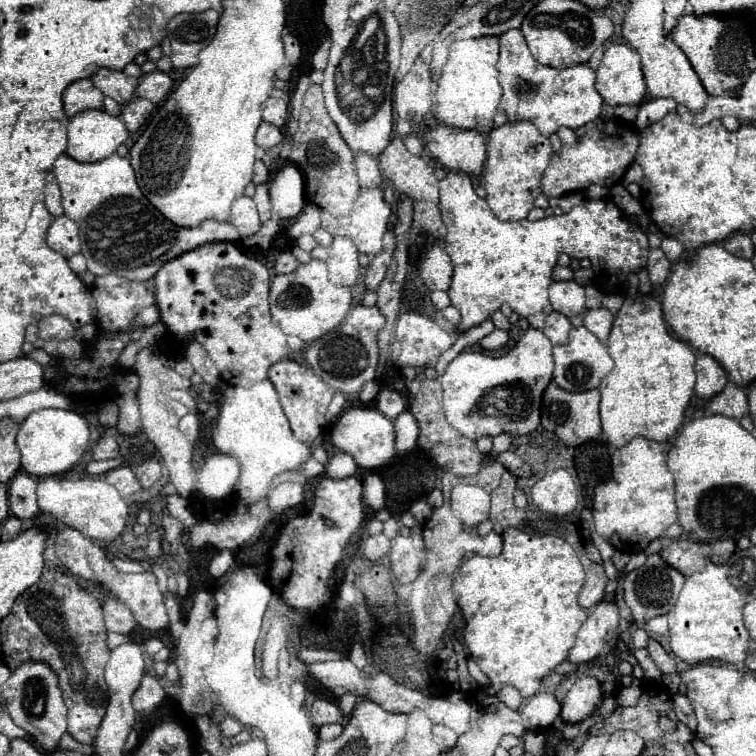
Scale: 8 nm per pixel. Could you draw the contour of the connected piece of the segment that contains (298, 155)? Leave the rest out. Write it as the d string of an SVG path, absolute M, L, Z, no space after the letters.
M312 84L306 92L304 108L298 118L298 130L294 132L294 150L290 154L290 160L294 164L300 164L302 172L306 174L310 200L314 200L318 206L324 206L334 216L346 216L350 212L352 202L362 190L354 172L354 152L348 148L336 124L328 116L324 108L322 86L318 84Z

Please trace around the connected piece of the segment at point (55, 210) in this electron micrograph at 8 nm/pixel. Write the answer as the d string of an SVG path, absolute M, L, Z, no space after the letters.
M52 172L46 174L46 208L52 216L62 216L62 206L60 206L60 188L52 176Z

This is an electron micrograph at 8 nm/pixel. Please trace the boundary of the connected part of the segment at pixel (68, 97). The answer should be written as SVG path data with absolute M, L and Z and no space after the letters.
M78 80L72 86L68 86L64 94L64 106L70 118L88 108L104 110L104 94L92 84L92 80Z

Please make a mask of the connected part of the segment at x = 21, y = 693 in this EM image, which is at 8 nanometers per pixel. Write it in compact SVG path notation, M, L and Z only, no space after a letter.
M28 662L16 668L10 680L2 686L2 694L8 700L8 710L18 728L22 728L42 750L54 752L60 748L60 740L66 734L66 706L58 688L56 674L38 662Z

